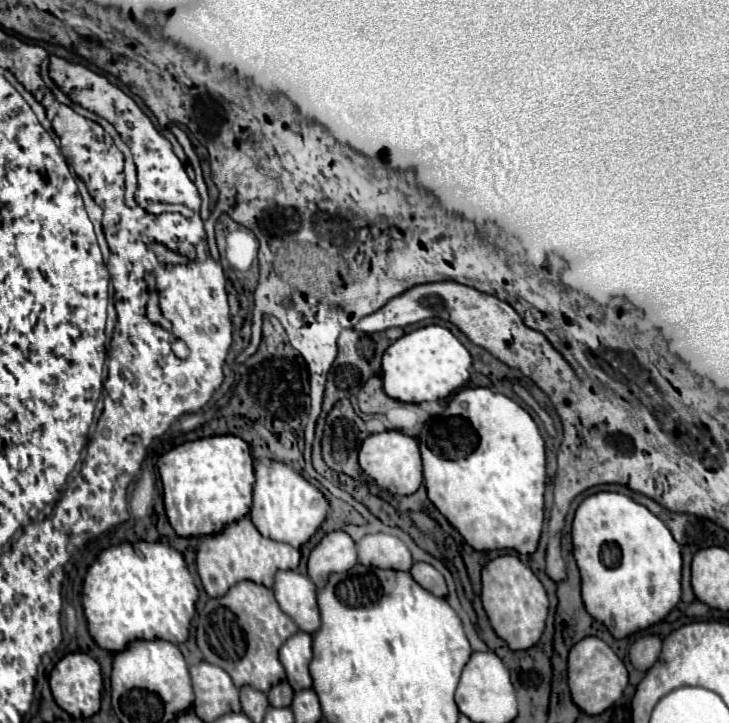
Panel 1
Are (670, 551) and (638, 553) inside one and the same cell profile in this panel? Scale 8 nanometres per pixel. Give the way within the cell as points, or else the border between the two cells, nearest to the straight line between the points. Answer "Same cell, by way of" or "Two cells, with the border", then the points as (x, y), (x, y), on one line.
Same cell, by way of (665, 546)

